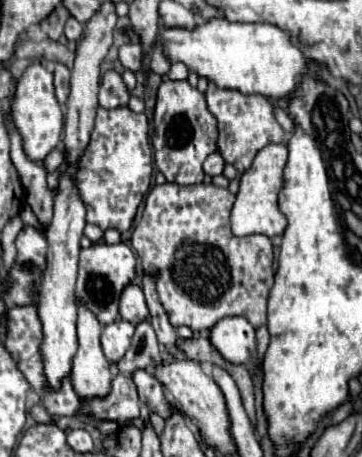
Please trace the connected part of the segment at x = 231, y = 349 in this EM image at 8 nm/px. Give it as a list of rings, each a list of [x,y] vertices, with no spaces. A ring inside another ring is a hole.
[[[225,317],[217,321],[209,341],[233,365],[249,363],[257,349],[255,327],[245,317]]]

